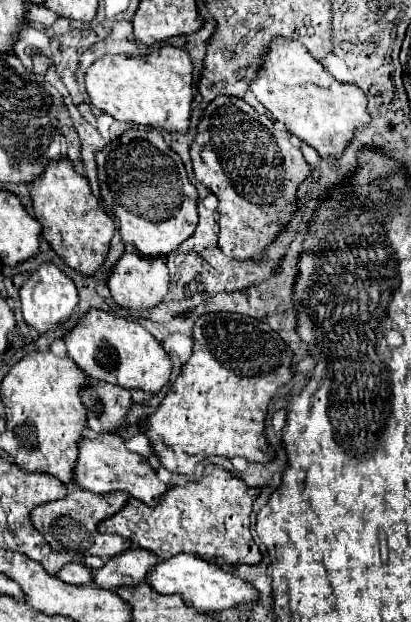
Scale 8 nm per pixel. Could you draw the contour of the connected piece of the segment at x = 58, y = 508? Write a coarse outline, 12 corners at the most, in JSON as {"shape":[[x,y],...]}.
{"shape":[[70,491],[32,511],[52,551],[110,559],[132,541],[98,533],[130,497]]}

